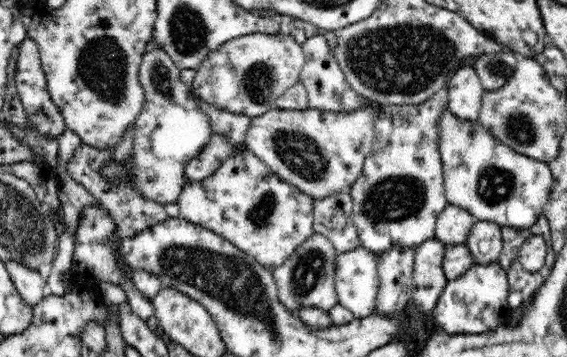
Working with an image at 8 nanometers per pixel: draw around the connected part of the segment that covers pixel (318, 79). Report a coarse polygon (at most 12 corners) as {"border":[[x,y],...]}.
{"border":[[324,34],[301,46],[299,81],[309,107],[350,111],[368,103],[350,88]]}

